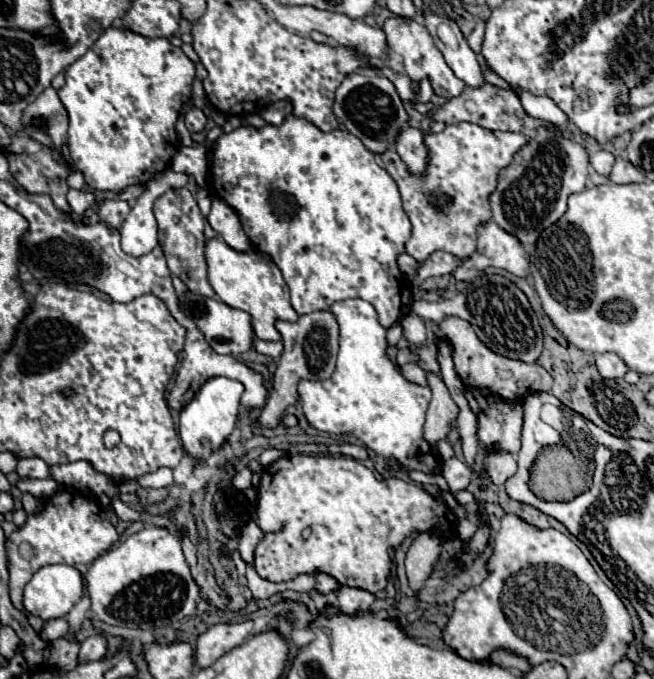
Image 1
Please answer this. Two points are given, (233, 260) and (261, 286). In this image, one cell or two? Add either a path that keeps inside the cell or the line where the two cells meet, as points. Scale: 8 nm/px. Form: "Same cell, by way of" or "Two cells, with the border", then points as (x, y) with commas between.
Same cell, by way of (246, 272)

